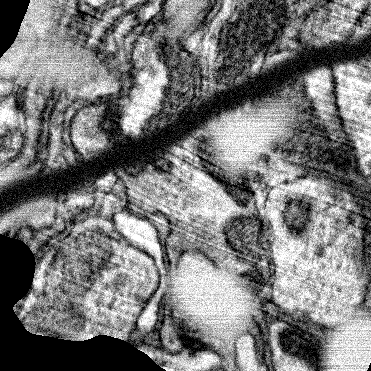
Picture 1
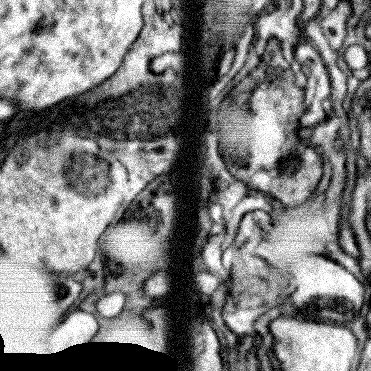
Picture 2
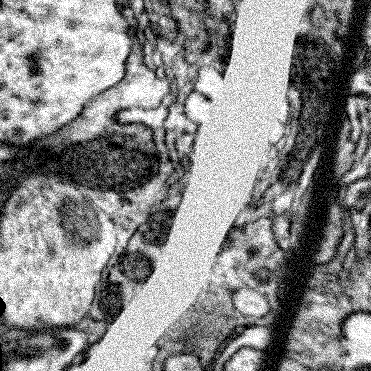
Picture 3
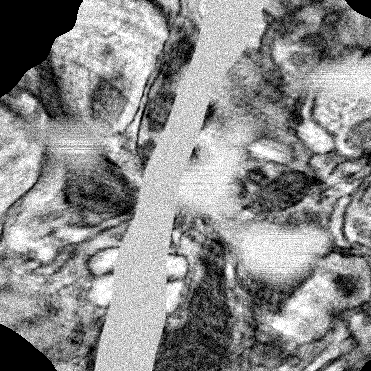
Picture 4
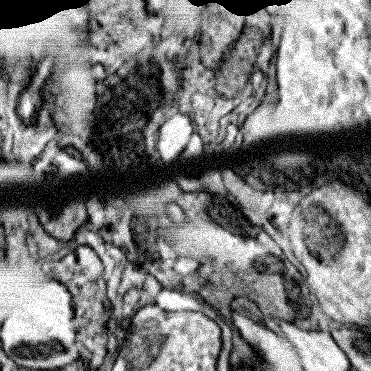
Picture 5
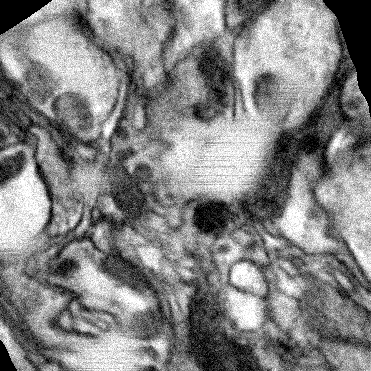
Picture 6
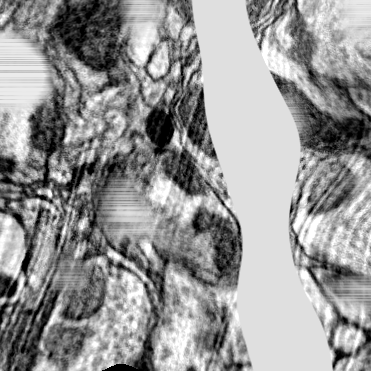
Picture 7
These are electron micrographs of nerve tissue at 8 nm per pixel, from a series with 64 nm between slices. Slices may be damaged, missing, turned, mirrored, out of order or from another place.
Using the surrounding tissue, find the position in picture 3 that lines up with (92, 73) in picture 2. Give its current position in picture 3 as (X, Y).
(50, 118)

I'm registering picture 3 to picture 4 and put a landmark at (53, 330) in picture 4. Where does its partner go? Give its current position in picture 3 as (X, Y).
(194, 28)

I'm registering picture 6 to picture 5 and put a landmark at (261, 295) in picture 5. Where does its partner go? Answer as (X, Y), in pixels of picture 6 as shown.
(178, 81)

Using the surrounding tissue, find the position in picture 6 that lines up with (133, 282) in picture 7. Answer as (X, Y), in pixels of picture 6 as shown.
(109, 97)

